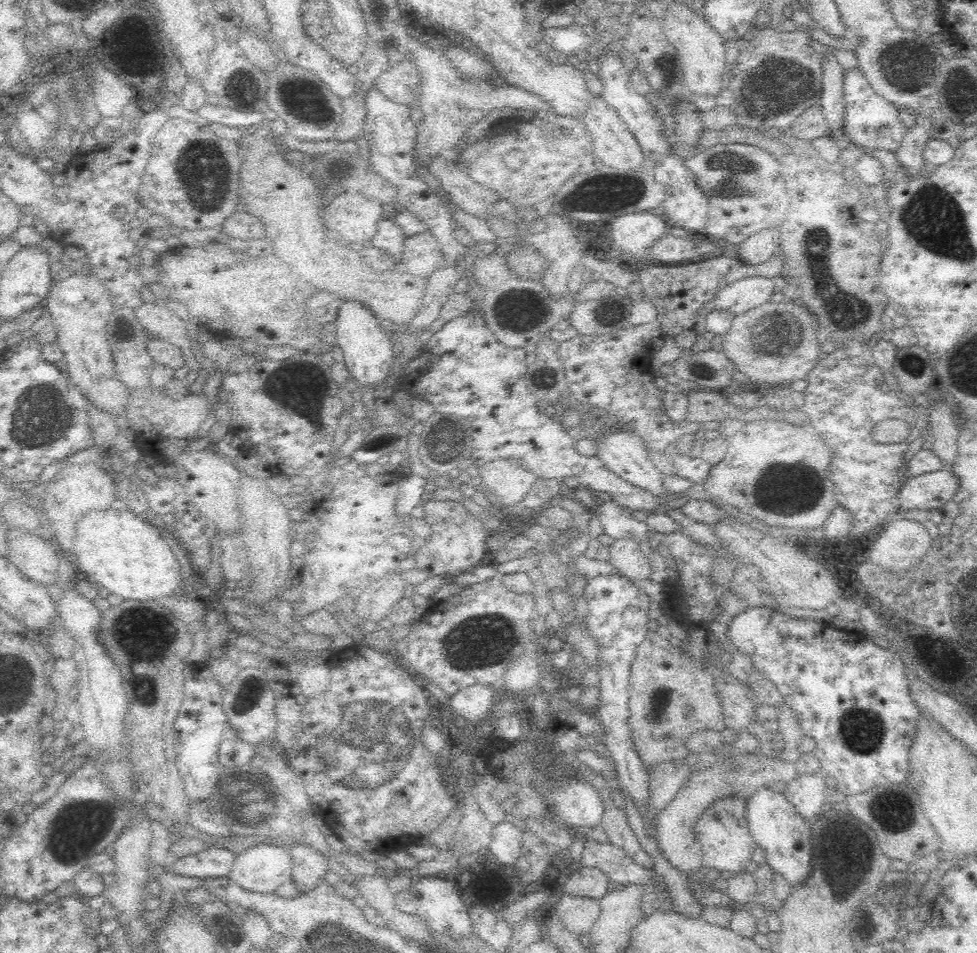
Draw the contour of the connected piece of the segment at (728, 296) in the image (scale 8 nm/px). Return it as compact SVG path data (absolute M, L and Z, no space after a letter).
M756 276L740 280L733 286L724 288L718 294L716 301L708 307L712 310L714 308L728 310L736 316L772 302L775 299L774 294L773 280L764 276Z

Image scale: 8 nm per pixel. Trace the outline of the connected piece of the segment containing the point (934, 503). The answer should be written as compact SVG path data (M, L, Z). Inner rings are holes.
M949 470L922 474L918 478L904 479L897 492L899 514L922 510L928 513L939 510L943 502L948 502L957 491L957 480Z

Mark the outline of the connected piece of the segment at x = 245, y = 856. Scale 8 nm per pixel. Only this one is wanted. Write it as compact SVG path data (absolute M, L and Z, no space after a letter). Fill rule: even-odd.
M262 844L238 854L230 871L230 879L244 890L274 894L292 878L290 852L274 844Z

